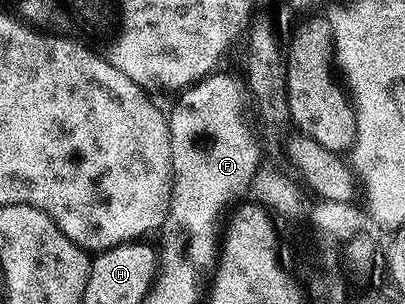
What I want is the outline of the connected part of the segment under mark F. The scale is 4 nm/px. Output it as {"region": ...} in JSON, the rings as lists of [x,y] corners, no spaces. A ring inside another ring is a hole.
{"region":[[[214,71],[196,84],[189,85],[176,97],[177,105],[167,112],[173,151],[173,201],[169,204],[167,229],[169,228],[169,236],[173,242],[181,239],[181,232],[188,221],[209,222],[210,217],[214,217],[220,210],[228,213],[232,207],[230,205],[233,203],[236,205],[242,199],[240,196],[250,191],[257,168],[263,161],[262,141],[255,128],[253,133],[253,128],[245,117],[245,111],[248,108],[250,111],[251,108],[251,97],[247,91],[246,81],[242,77],[240,80],[229,72],[221,71]]]}

